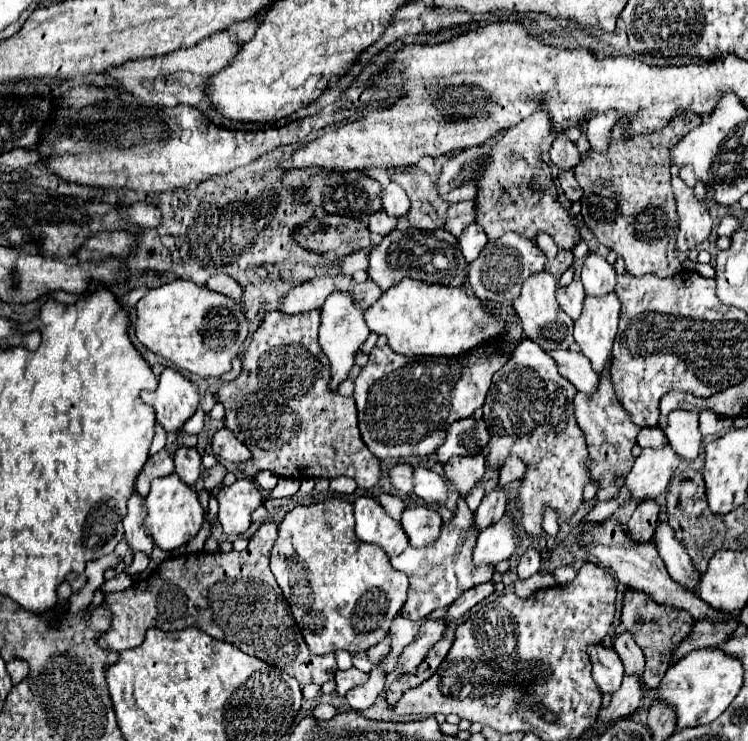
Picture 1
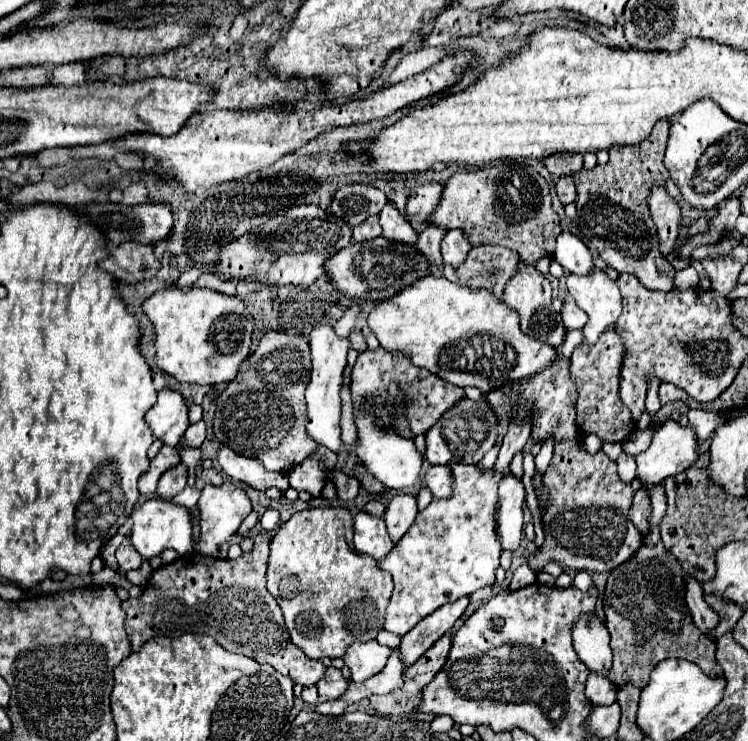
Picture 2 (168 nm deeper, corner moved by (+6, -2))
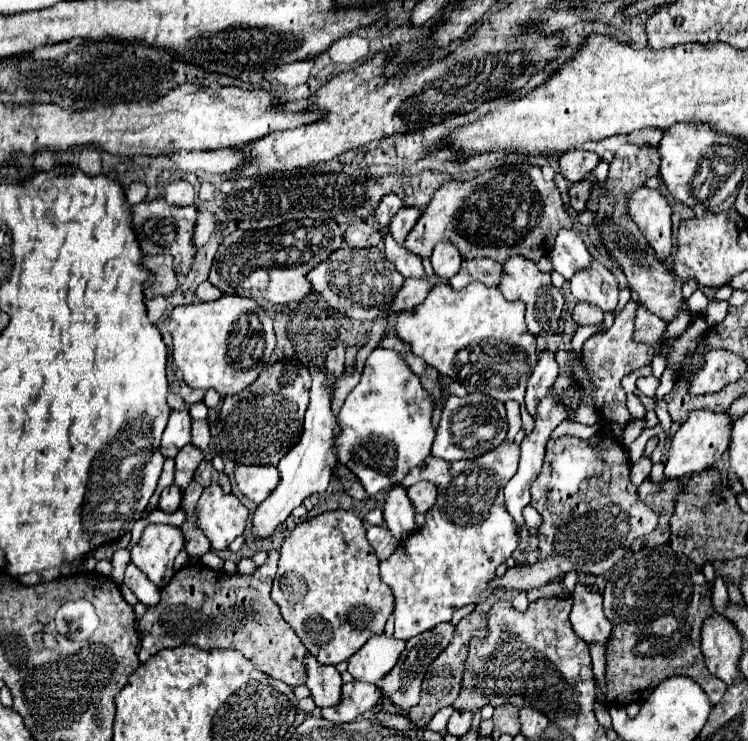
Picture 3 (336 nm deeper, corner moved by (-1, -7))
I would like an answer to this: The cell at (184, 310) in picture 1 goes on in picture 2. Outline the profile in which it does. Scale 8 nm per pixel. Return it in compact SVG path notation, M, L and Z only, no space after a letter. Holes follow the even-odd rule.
M161 289L141 305L155 331L155 363L177 381L219 385L235 379L241 361L249 355L253 319L249 323L239 297L227 297L211 289Z

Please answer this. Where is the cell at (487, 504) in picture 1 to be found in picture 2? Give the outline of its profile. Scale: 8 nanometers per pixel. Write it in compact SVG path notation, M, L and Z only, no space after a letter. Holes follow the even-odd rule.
M529 421L525 423L511 423L509 429L507 429L507 435L503 439L503 445L501 445L501 451L499 451L499 457L493 465L493 469L497 473L501 473L501 477L507 477L511 473L511 459L521 453L529 441Z

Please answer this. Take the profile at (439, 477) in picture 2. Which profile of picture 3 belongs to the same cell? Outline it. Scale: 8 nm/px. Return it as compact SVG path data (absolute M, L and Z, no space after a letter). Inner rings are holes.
M418 482L412 488L408 488L408 496L418 514L428 512L430 506L436 502L436 486L430 482Z

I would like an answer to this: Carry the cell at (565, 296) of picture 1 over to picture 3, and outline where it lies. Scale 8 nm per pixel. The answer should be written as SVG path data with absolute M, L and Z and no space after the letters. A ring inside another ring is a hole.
M578 302L572 310L572 318L578 326L584 324L598 324L602 322L602 310L594 308L594 304L586 304L586 302Z

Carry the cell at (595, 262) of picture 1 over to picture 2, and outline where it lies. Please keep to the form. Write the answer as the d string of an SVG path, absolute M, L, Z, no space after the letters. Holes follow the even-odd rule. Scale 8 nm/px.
M567 231L557 237L557 249L553 253L553 259L557 259L573 275L589 275L593 269L593 257L587 245Z

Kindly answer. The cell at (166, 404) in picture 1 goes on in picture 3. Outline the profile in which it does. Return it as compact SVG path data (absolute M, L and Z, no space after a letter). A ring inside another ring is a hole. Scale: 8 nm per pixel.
M170 412L170 420L160 446L160 452L166 458L174 458L186 444L190 444L190 424L192 420L188 412Z

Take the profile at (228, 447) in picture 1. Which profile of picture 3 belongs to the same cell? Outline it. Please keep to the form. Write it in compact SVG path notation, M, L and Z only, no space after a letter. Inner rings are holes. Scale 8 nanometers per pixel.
M236 466L236 484L254 504L264 502L278 486L278 480L276 466Z

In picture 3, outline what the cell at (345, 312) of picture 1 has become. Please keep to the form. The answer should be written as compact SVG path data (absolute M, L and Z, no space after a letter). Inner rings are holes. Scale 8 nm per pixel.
M314 366L310 368L312 374L312 388L310 388L310 406L306 410L306 420L304 420L304 432L302 438L298 440L296 446L288 450L288 454L280 460L278 470L280 470L280 484L278 488L266 498L254 512L252 516L252 530L248 540L264 540L274 534L274 530L284 524L284 520L290 516L290 512L296 506L302 506L304 498L312 494L322 494L328 488L330 482L330 470L336 464L334 456L334 436L338 434L338 418L330 410L330 398L332 398L332 388L338 378L330 378L330 386L322 388L322 382L326 380L326 368L324 366Z

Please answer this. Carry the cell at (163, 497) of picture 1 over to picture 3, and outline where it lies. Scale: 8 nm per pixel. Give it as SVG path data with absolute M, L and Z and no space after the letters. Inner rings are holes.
M148 524L142 532L142 538L130 550L132 564L138 566L150 582L158 588L164 588L172 576L172 564L178 554L178 548L184 546L182 530L170 524Z

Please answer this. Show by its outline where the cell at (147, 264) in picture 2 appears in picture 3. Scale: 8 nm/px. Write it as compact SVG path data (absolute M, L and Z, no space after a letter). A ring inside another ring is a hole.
M168 254L166 256L148 256L148 258L144 258L144 266L154 274L154 282L150 286L152 296L170 296L178 288L174 262Z

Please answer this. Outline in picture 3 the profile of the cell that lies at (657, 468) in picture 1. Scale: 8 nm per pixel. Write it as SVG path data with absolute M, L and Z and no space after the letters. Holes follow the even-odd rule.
M710 410L690 412L690 418L680 426L680 430L676 432L676 436L672 440L664 476L666 478L684 478L694 472L712 468L714 462L728 450L730 436L732 436L732 420L730 420L730 416L726 416L726 412L710 412Z

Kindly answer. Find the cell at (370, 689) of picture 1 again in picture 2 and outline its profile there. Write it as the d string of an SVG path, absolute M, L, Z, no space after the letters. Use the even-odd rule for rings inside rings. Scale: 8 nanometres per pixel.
M377 641L353 643L343 655L343 661L351 669L351 679L355 683L363 683L363 679L377 675L385 667L389 653L391 649L379 645Z

